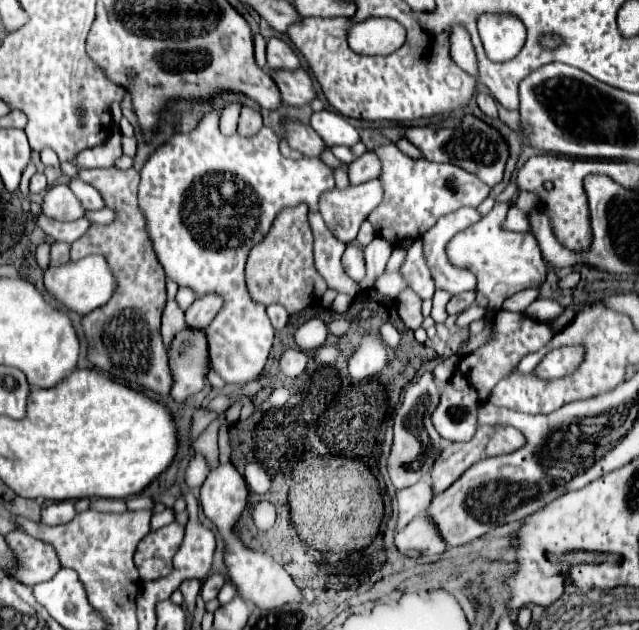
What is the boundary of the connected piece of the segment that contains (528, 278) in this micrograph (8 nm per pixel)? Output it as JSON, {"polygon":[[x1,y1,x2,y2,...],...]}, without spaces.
{"polygon":[[496,203,494,209,484,215,476,225,460,231,446,245,446,255,452,265,468,269,476,275,476,291,488,299,488,311,500,311,504,299,522,289,540,289,546,279,548,265,540,255,540,247,532,233,506,231,502,227,510,203]]}

